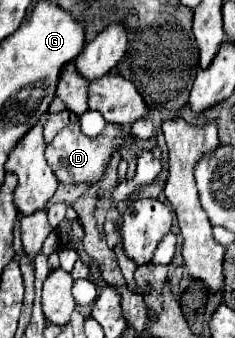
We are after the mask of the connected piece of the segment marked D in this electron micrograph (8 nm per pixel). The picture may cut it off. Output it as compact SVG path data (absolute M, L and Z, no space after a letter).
M75 120L53 138L53 142L45 150L45 158L47 158L49 166L53 168L57 182L61 182L61 184L97 184L103 178L105 168L109 166L109 160L113 158L113 154L121 148L131 148L135 142L137 142L137 136L121 124L105 124L105 130L99 136L91 138L81 132L79 120Z

